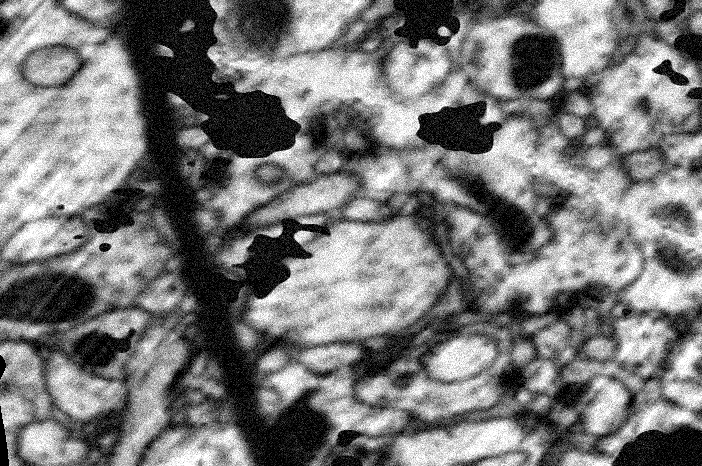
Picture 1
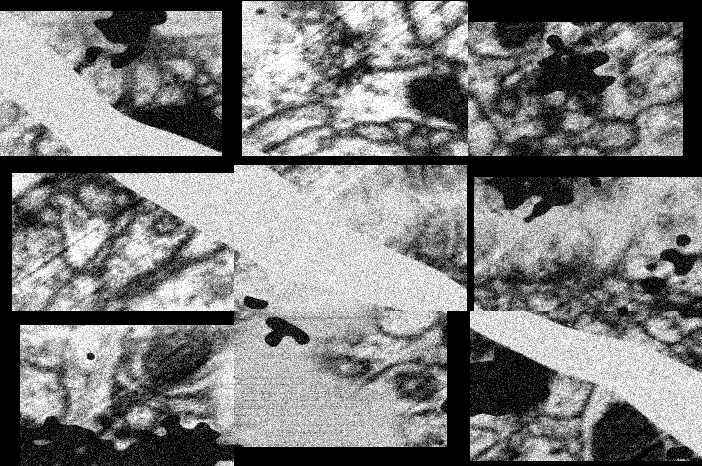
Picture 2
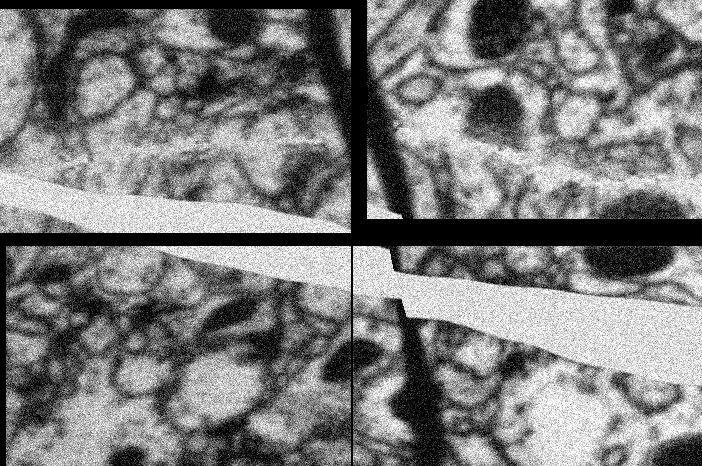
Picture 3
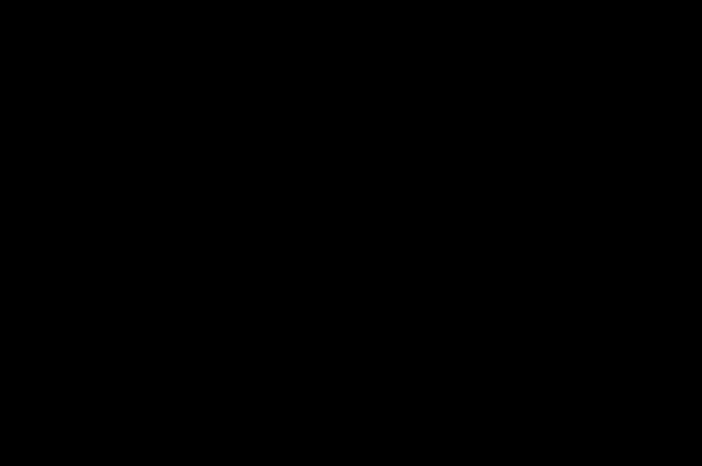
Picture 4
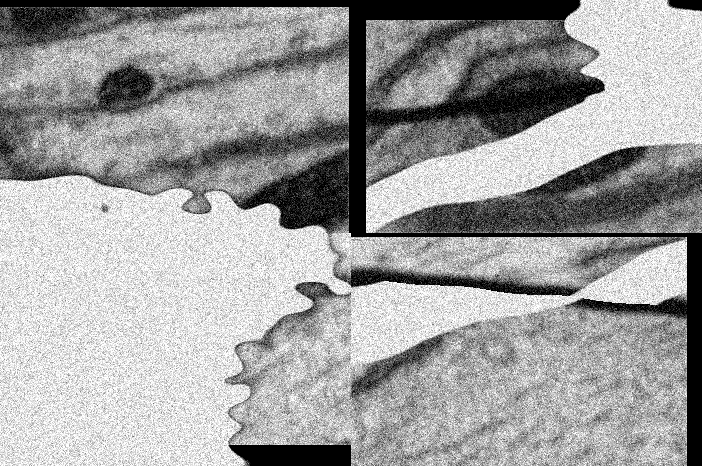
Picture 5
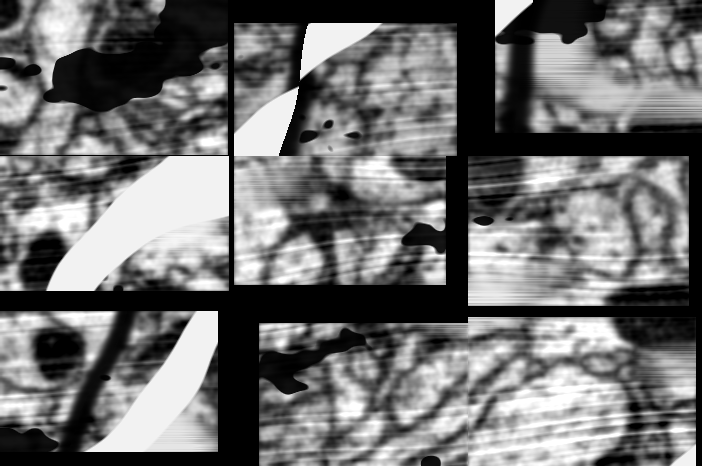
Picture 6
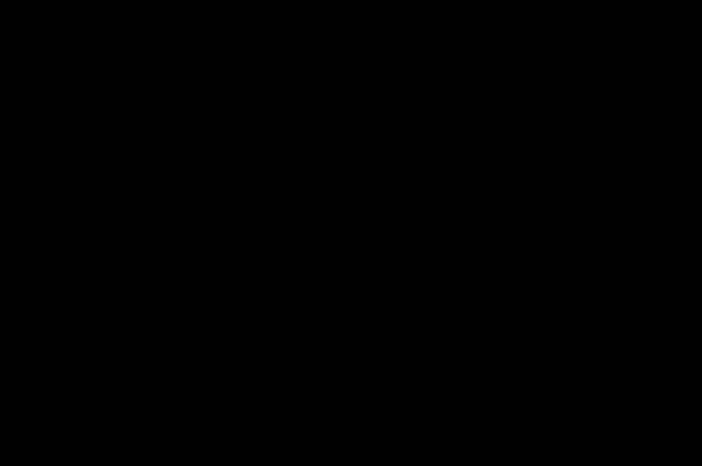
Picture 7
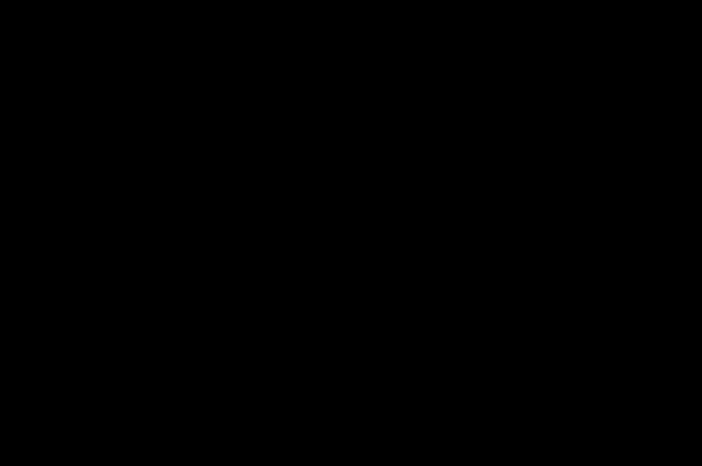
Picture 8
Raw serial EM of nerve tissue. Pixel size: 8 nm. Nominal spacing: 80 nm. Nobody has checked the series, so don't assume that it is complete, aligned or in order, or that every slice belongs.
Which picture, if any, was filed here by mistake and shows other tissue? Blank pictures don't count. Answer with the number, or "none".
5

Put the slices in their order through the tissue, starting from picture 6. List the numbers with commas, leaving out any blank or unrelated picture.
6, 2, 1, 3

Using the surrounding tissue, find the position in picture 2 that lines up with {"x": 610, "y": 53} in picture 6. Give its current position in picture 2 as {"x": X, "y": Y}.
{"x": 594, "y": 320}

